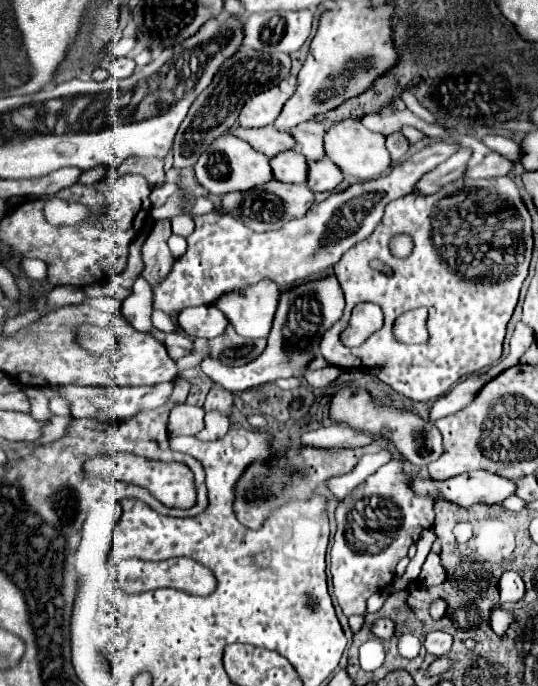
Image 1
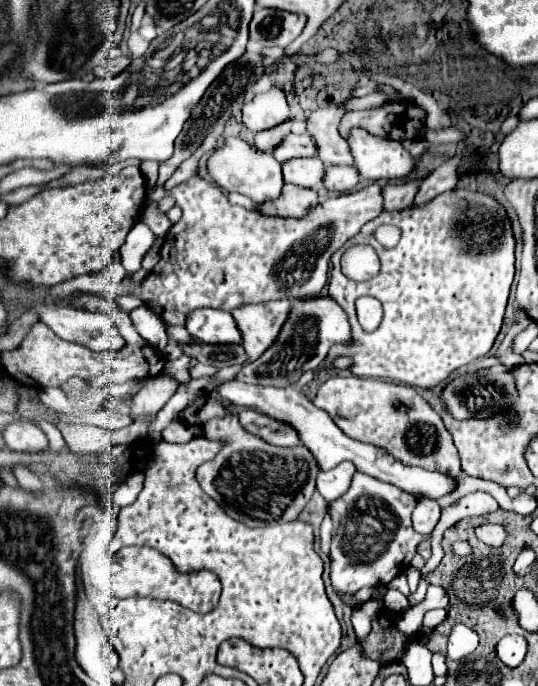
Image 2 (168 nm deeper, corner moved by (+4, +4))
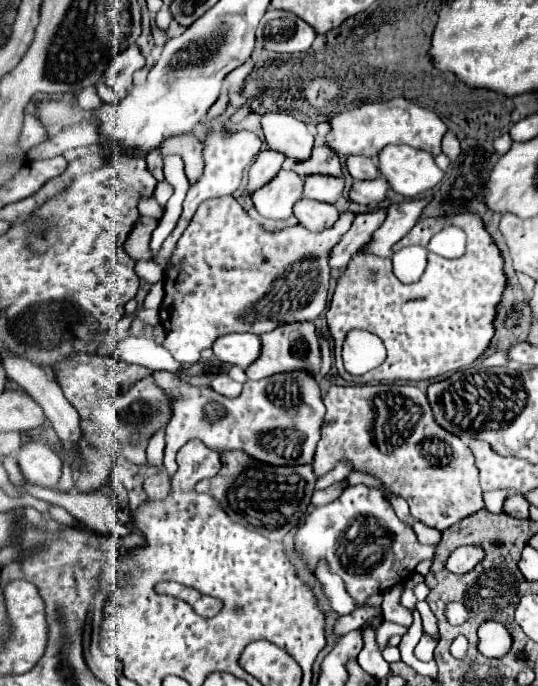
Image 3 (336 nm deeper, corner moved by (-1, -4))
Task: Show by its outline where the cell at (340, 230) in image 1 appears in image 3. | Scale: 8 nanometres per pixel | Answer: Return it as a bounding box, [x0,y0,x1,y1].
[161,197,355,365]

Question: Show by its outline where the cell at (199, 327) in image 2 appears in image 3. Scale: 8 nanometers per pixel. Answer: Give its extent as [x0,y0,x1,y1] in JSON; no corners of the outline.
[213,335,261,367]

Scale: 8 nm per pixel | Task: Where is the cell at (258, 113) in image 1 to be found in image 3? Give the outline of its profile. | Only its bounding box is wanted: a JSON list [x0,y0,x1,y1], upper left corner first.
[263,113,315,163]

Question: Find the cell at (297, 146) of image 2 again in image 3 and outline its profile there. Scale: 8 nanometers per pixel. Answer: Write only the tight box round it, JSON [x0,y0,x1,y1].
[293,145,343,177]

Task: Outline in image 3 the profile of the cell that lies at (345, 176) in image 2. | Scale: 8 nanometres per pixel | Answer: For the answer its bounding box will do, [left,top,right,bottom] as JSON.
[349,179,389,207]

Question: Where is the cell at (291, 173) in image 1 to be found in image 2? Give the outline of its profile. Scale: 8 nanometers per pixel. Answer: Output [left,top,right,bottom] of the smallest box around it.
[282,159,324,187]

